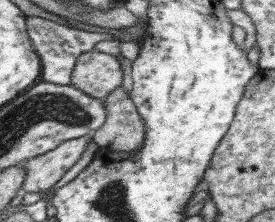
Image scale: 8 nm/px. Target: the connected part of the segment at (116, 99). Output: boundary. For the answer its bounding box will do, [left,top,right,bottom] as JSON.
[93,85,147,151]

